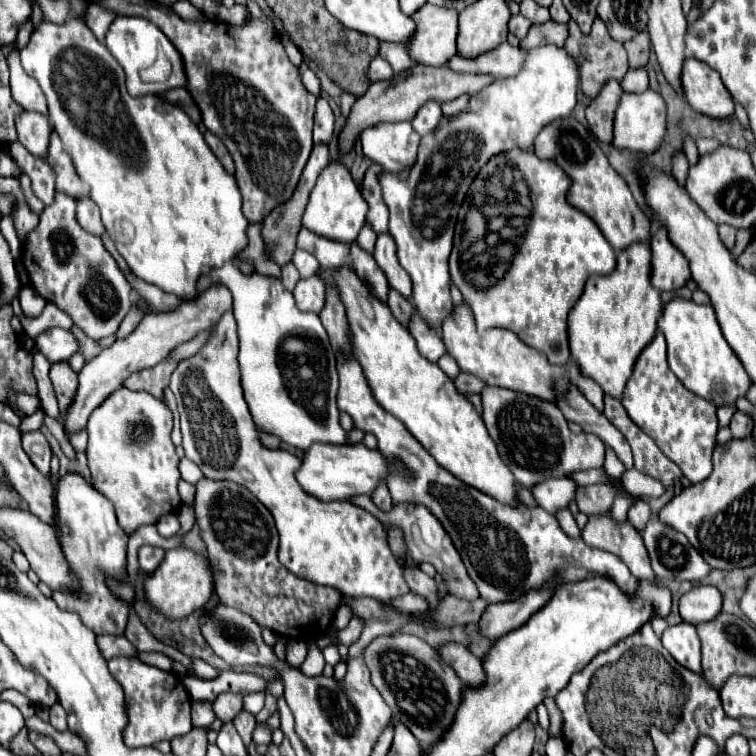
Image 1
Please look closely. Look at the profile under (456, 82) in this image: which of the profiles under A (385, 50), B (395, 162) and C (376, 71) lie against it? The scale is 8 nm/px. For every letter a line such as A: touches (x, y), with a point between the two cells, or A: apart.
A: touches (405, 70)
B: touches (383, 122)
C: touches (382, 79)

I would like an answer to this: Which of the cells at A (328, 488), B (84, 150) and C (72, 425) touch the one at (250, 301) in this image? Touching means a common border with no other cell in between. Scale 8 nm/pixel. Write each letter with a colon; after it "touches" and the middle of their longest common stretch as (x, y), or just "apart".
A: touches (325, 443)
B: touches (206, 273)
C: touches (225, 287)

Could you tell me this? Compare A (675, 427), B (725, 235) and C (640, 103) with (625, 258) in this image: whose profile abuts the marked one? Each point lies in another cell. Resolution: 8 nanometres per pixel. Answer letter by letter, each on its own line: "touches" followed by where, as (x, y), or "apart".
A: touches (636, 361)
B: apart
C: apart

